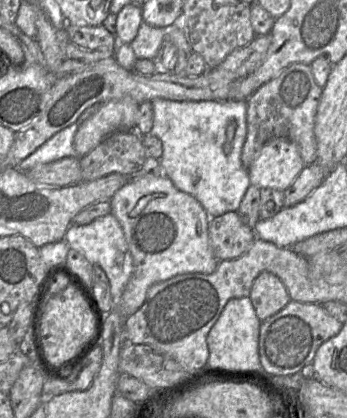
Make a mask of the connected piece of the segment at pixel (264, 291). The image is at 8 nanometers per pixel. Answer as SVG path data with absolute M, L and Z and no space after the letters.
M262 272L258 275L252 285L249 298L261 321L275 315L291 301L284 283L270 272Z

